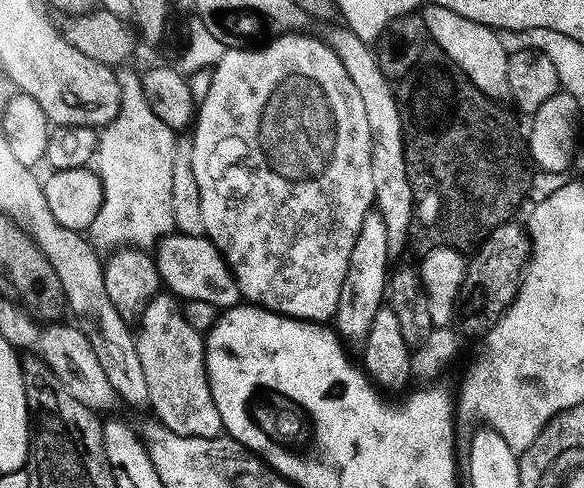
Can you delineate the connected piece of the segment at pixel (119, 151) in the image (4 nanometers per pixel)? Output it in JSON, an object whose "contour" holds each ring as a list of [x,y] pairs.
{"contour":[[[128,69],[116,70],[122,92],[120,112],[99,135],[99,149],[112,151],[102,171],[104,200],[90,227],[90,241],[105,252],[121,247],[152,248],[176,230],[174,170],[178,161],[177,135],[154,116],[144,94],[141,75]]]}

